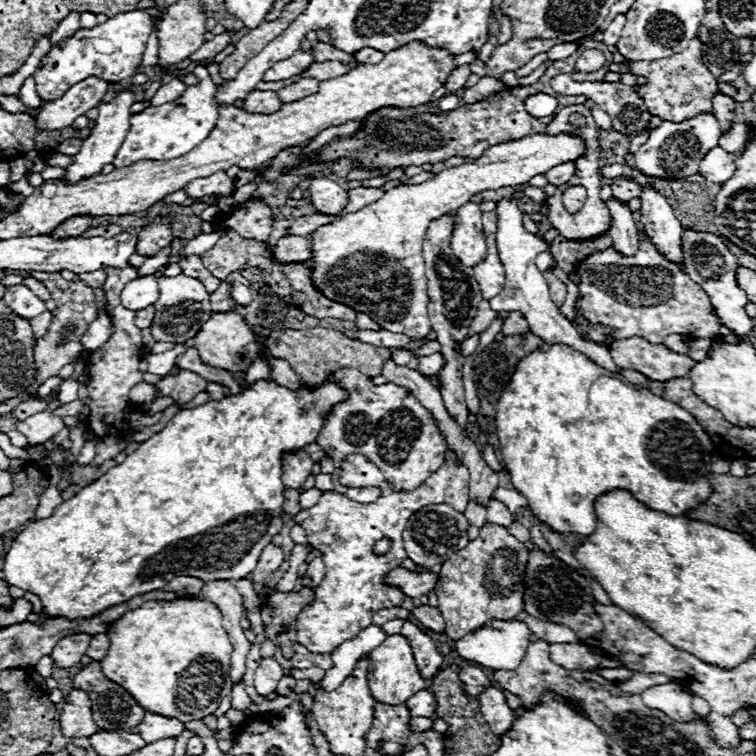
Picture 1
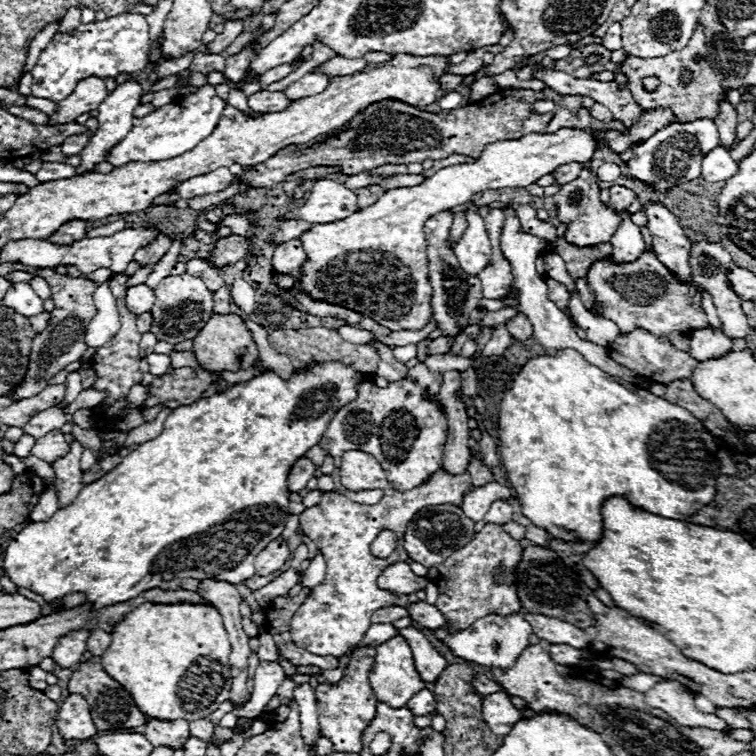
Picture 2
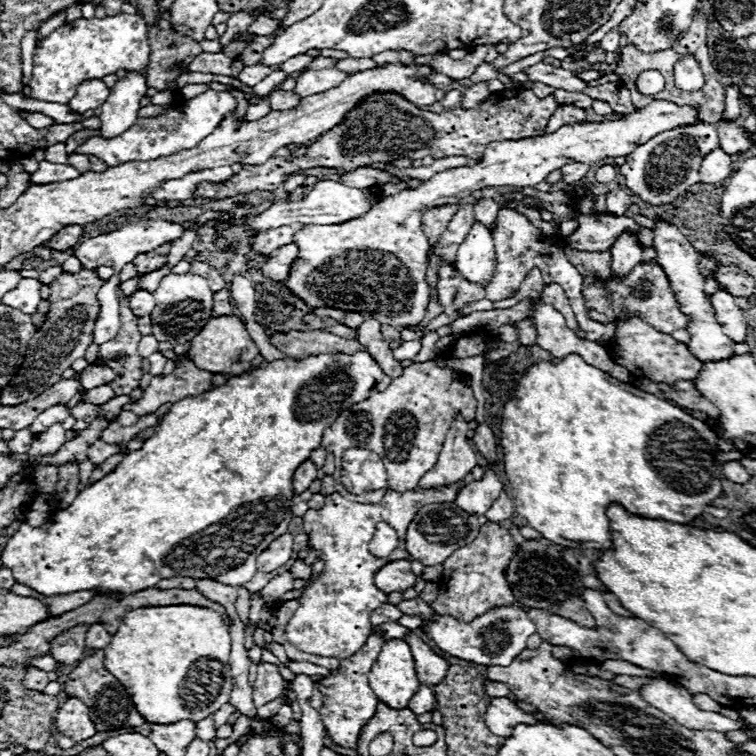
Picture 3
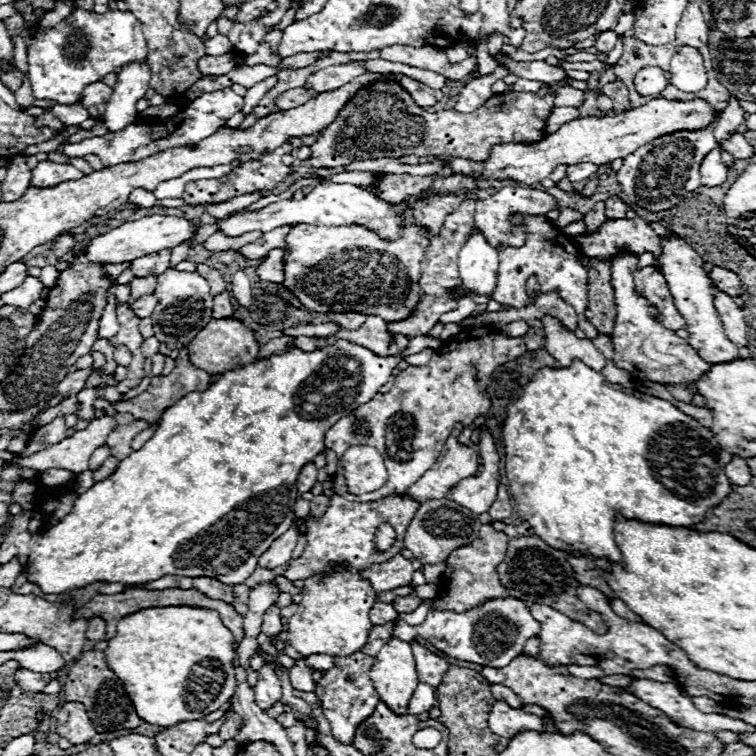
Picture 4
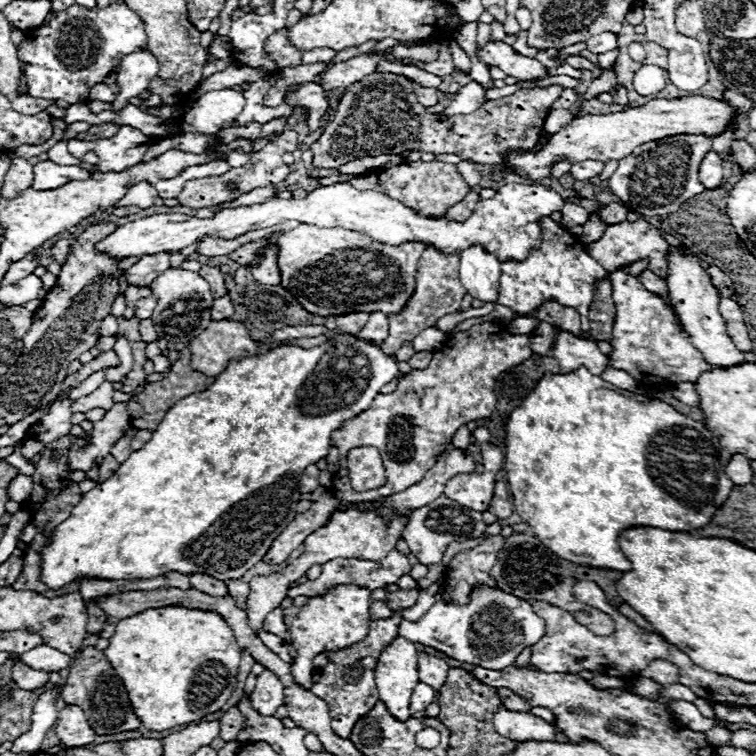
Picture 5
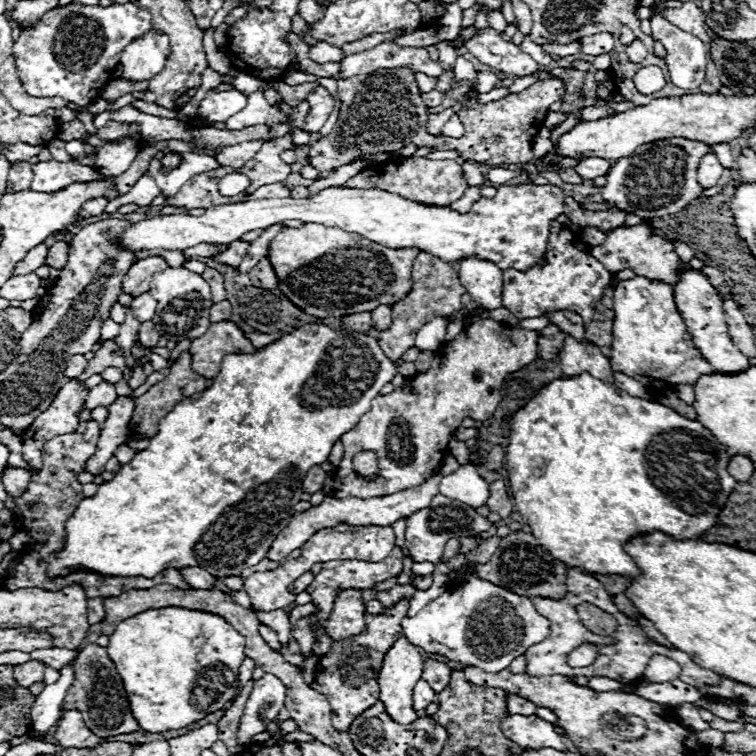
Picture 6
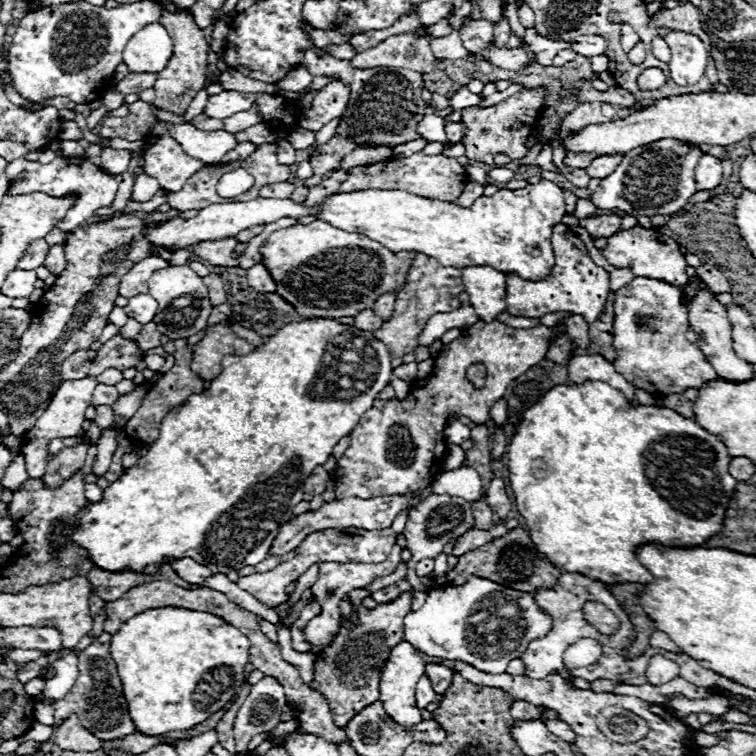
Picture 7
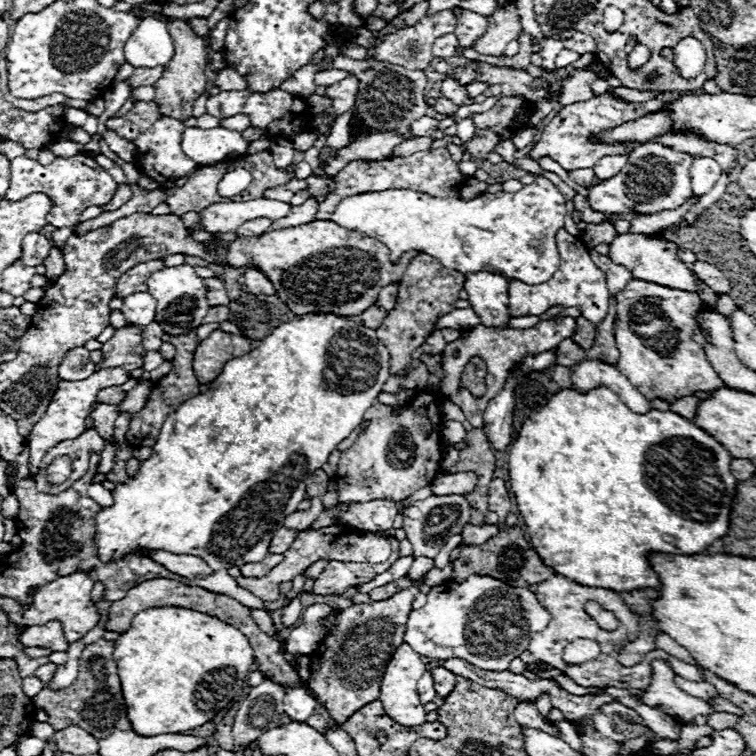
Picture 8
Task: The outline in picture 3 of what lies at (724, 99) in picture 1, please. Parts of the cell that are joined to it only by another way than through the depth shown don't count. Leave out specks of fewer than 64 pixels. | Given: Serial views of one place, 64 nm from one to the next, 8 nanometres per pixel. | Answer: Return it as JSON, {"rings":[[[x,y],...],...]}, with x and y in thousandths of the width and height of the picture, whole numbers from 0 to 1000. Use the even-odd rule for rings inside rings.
{"rings":[[[952,159],[947,164],[947,172],[952,177],[952,196],[958,201],[974,204],[974,201],[987,201],[992,196],[992,188],[989,188],[987,177],[976,169],[974,161],[958,161],[958,159]]]}

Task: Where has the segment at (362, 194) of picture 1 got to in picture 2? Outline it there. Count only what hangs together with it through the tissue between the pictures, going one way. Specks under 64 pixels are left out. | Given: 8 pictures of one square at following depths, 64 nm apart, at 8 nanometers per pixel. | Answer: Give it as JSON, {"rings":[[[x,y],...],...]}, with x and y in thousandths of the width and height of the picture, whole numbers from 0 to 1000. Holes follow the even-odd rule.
{"rings":[[[484,246],[484,249],[476,249],[476,251],[468,251],[468,257],[474,259],[474,275],[484,275],[484,272],[492,272],[511,251],[505,246]]]}

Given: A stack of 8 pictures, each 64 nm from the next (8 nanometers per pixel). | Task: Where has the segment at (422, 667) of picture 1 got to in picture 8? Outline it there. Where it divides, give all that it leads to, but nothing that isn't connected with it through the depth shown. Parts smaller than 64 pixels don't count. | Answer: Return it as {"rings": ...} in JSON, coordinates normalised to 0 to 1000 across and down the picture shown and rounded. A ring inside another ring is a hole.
{"rings":[[[585,881],[571,884],[571,886],[569,886],[569,892],[571,892],[571,897],[574,897],[574,910],[577,910],[579,921],[582,921],[582,923],[593,921],[593,918],[598,915],[601,905],[603,905],[603,894],[601,894],[595,886],[585,884]]]}

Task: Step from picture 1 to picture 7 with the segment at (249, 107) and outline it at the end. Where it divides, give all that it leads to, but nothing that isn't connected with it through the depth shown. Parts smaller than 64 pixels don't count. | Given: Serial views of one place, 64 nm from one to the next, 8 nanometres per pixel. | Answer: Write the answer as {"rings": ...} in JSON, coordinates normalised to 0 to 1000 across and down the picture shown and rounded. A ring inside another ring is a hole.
{"rings":[[[447,106],[429,114],[415,124],[413,143],[397,156],[394,164],[410,175],[423,172],[429,164],[434,164],[439,156],[447,156],[455,148],[460,130],[463,130],[460,114],[455,114]]]}

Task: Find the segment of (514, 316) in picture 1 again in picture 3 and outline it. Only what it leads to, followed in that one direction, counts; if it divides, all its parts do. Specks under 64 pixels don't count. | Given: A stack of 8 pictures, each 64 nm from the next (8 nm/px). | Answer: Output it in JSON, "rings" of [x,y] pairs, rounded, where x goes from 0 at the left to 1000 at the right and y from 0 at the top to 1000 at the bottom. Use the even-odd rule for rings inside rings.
{"rings":[[[693,421],[693,423],[683,426],[680,434],[685,439],[685,452],[688,455],[696,455],[696,458],[709,455],[709,434],[706,434],[706,429],[704,429],[701,421]]]}

